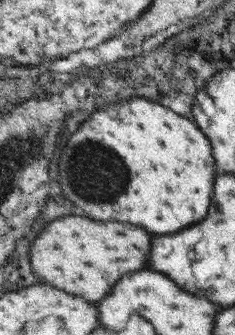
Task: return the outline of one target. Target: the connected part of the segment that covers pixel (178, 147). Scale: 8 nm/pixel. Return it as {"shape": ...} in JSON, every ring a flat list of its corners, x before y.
{"shape":[[133,98,131,102,119,101,119,104,105,104,98,108,85,124,61,146,57,158,59,184,63,196,79,208,85,210,89,218,95,220,117,220,143,226,155,234,171,234,189,224,203,220,211,206,211,196,215,190,217,166,211,152,211,142,191,120,175,114,173,110,161,104]]}

